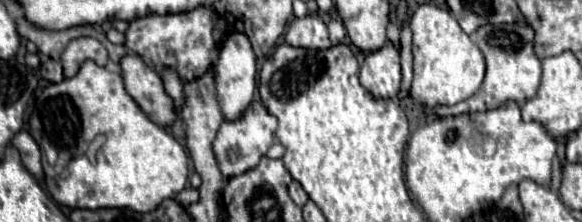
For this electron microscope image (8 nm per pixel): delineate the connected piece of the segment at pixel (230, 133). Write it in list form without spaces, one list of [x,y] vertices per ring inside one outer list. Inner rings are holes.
[[[253,101],[249,105],[243,119],[233,121],[233,123],[223,121],[223,125],[221,125],[219,133],[217,133],[217,139],[213,143],[213,151],[215,151],[215,157],[217,157],[217,163],[219,163],[221,171],[223,171],[223,175],[233,177],[233,175],[241,175],[241,173],[257,167],[261,157],[273,145],[275,129],[277,129],[277,119],[273,115],[269,115],[267,109],[257,101]]]

